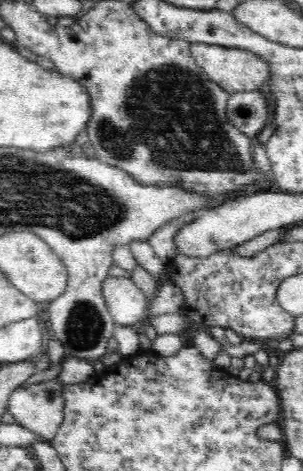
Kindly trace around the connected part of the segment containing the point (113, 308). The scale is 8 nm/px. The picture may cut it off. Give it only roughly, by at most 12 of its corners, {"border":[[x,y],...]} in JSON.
{"border":[[109,276],[101,287],[118,326],[142,319],[146,296],[132,279]]}

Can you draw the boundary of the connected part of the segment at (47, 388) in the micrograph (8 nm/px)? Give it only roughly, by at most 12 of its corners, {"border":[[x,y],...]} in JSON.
{"border":[[59,376],[20,384],[6,411],[53,439],[64,418]]}

